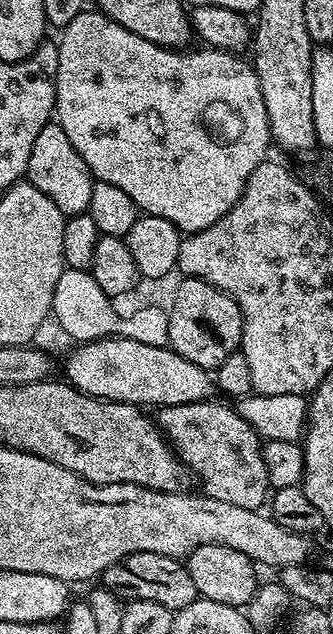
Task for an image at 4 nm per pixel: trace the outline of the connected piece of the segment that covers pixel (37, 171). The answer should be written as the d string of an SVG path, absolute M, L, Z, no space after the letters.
M57 121L47 123L45 129L37 133L37 141L33 141L33 153L29 153L25 179L41 189L41 193L45 193L45 197L49 197L49 201L53 201L53 205L57 205L65 217L84 214L95 188L91 170L85 161L81 161L81 153L73 149L69 137L65 137L65 129L61 129Z

